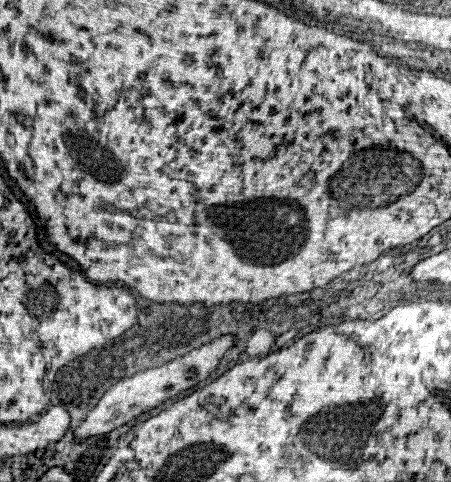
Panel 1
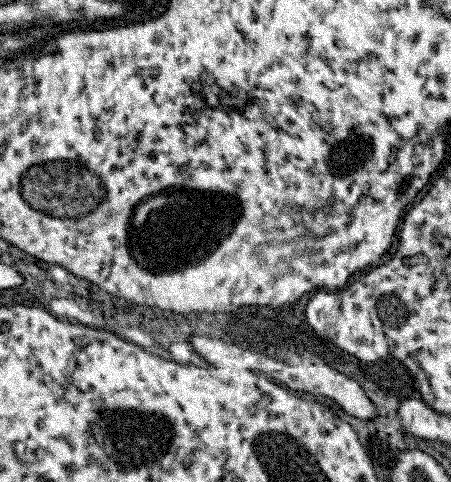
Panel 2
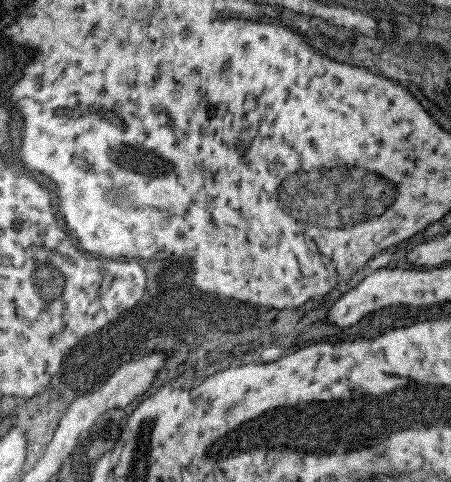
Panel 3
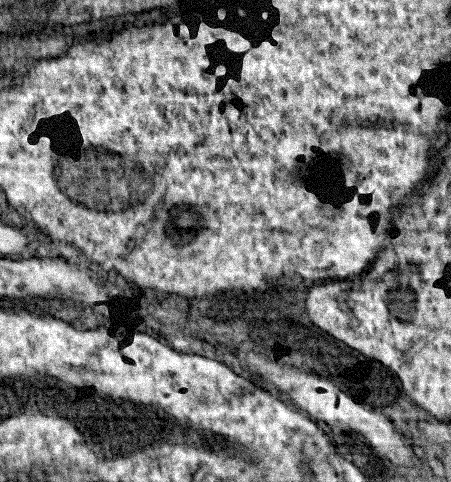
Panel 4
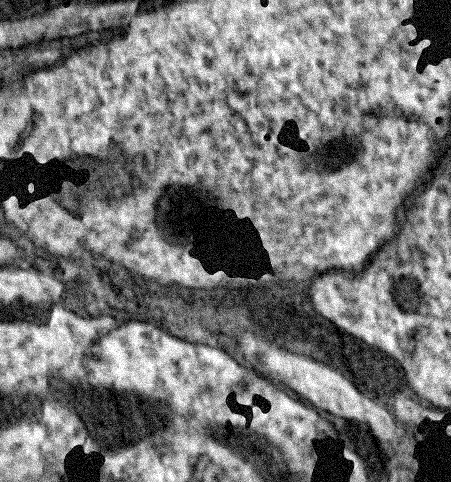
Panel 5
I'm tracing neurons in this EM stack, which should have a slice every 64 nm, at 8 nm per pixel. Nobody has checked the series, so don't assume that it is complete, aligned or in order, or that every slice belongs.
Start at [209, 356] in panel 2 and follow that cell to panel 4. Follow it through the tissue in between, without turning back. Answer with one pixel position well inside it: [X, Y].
[320, 398]

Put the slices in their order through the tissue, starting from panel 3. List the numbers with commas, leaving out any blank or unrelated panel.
3, 4, 5, 1, 2

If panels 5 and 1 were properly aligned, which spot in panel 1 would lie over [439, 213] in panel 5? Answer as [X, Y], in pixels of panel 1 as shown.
[9, 223]

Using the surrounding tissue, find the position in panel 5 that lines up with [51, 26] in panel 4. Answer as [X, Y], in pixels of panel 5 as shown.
[49, 37]

